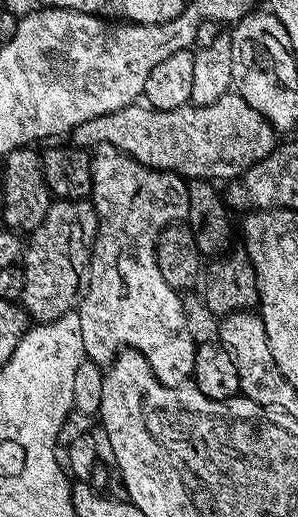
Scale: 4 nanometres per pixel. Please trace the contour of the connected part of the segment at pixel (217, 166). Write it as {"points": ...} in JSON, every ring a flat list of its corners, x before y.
{"points":[[228,93,213,101,213,105,204,107,188,105,172,111,156,111,154,107,146,105,122,107,77,125,70,132,69,139,74,146,86,149,97,148,102,143,113,145,118,151,124,151,141,165,172,172,187,181,192,179,230,181,245,173,253,165,257,165,257,161,269,157,271,150,277,145,277,132,269,125,269,121,265,121,265,117,261,117,261,113,257,113,257,109,253,109,253,105,249,105,237,93]]}

